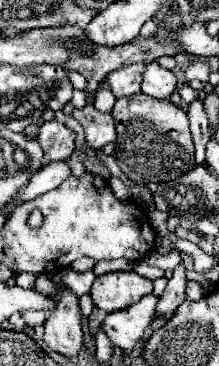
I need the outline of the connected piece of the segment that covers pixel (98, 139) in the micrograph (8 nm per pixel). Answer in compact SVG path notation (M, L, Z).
M93 105L83 109L75 109L73 117L83 125L85 143L93 149L101 149L103 145L115 141L115 121L109 113L97 111Z

